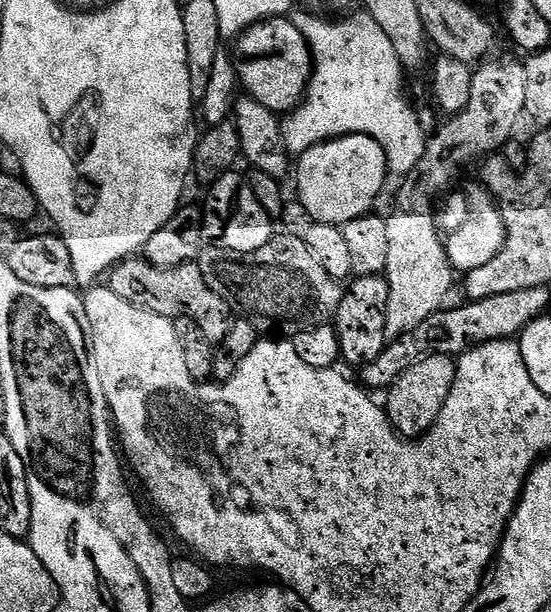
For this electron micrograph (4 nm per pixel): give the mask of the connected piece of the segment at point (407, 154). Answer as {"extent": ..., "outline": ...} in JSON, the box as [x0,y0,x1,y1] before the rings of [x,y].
{"extent":[282,17,429,171],"outline":[[[315,17],[308,19],[303,29],[303,37],[311,49],[313,72],[307,85],[306,98],[299,102],[296,109],[286,114],[282,122],[283,142],[288,154],[301,155],[326,141],[336,141],[339,137],[351,137],[360,133],[372,137],[383,148],[390,159],[392,170],[410,171],[421,159],[429,137],[428,134],[423,134],[423,125],[419,122],[414,107],[403,94],[405,70],[397,59],[397,51],[393,51],[393,43],[389,43],[389,39],[385,39],[385,35],[378,29],[367,25],[358,29],[351,21],[335,26],[327,21],[319,22]]]}

